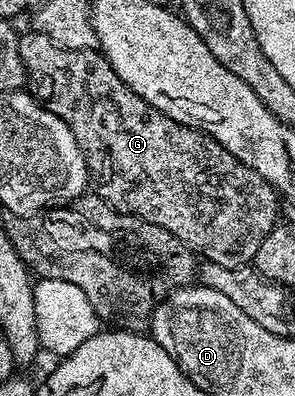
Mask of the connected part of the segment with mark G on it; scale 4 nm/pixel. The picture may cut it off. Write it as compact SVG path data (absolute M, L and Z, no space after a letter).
M25 32L20 36L20 57L24 63L27 91L37 97L50 114L62 118L62 122L70 126L88 164L95 195L101 196L124 216L139 216L154 226L162 226L162 230L170 230L170 234L177 236L193 253L204 255L203 259L209 264L249 267L256 259L258 246L266 242L266 234L278 224L278 196L270 182L250 170L250 166L238 162L238 158L214 137L174 122L138 98L99 51L70 50L58 46L46 34Z

